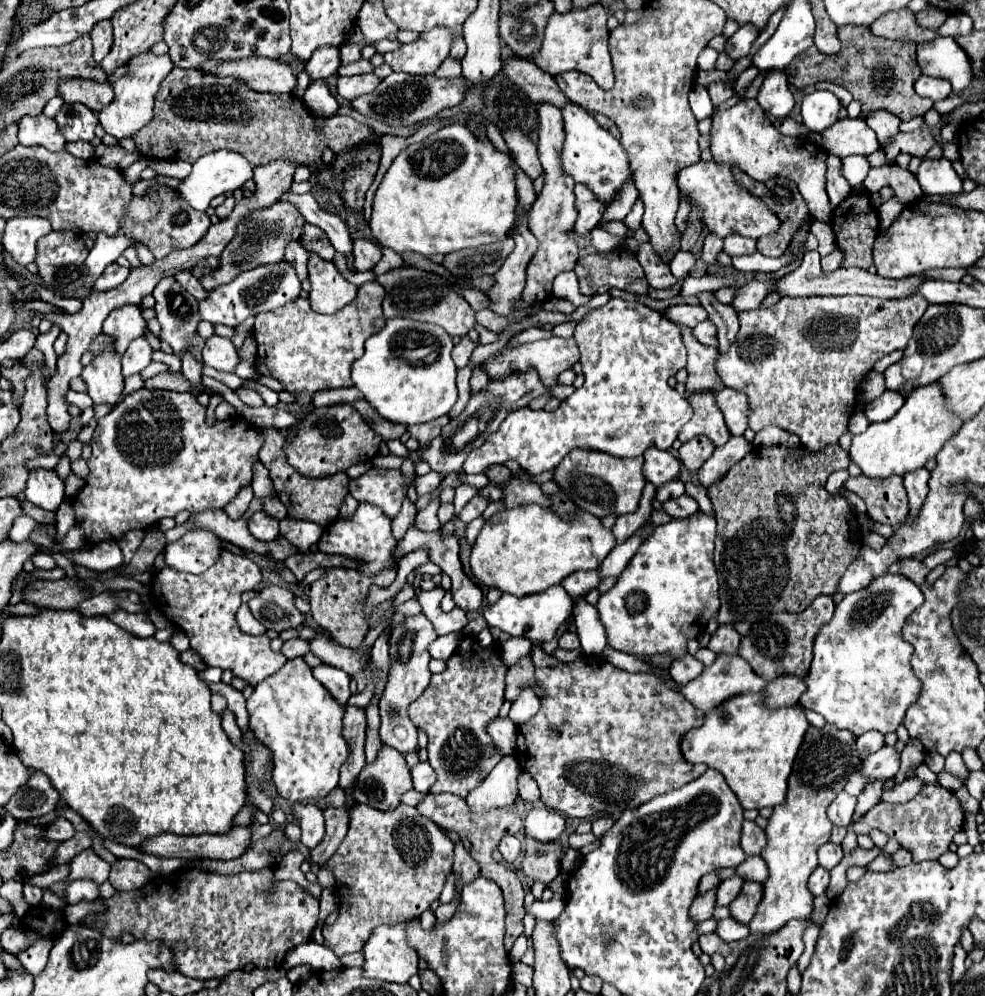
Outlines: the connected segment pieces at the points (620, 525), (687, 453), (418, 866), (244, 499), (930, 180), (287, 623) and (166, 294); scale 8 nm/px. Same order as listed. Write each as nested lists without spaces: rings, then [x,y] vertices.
[[[648,482],[644,488],[644,494],[640,498],[640,508],[634,514],[624,514],[624,516],[616,518],[616,524],[612,526],[612,534],[616,538],[616,544],[626,542],[632,534],[636,534],[636,530],[640,530],[644,526],[644,522],[648,520],[648,516],[652,512],[654,496],[656,496],[656,488]]]
[[[704,436],[692,438],[690,442],[682,444],[678,450],[680,460],[688,470],[700,470],[700,466],[712,456],[712,452],[714,452],[714,444]]]
[[[356,706],[346,708],[342,734],[350,746],[350,756],[340,768],[340,788],[346,794],[346,802],[342,808],[324,810],[326,836],[310,852],[310,862],[314,862],[318,868],[326,864],[326,868],[330,868],[336,876],[340,916],[332,926],[322,928],[324,946],[328,946],[336,956],[360,952],[376,926],[400,924],[428,910],[430,904],[438,900],[446,876],[452,870],[452,858],[454,858],[452,840],[430,818],[424,818],[416,808],[400,804],[396,810],[380,811],[364,804],[356,804],[356,800],[352,798],[352,784],[356,782],[360,770],[366,764],[364,762],[366,714],[362,708]]]
[[[244,486],[244,488],[240,490],[238,498],[234,498],[234,500],[224,508],[224,512],[226,512],[232,520],[238,520],[238,518],[242,518],[242,516],[244,516],[244,512],[248,510],[248,506],[250,506],[250,500],[252,500],[252,498],[254,498],[252,488],[250,488],[250,486]]]
[[[924,158],[916,172],[916,178],[924,194],[958,194],[962,190],[962,180],[954,172],[952,162],[948,162],[946,158]]]
[[[266,586],[256,598],[248,602],[254,618],[266,626],[266,630],[282,632],[296,628],[304,622],[304,616],[294,606],[294,594],[282,586]]]
[[[162,278],[158,282],[158,286],[154,288],[154,298],[156,298],[156,318],[162,326],[162,332],[160,332],[160,340],[162,342],[168,342],[170,348],[174,352],[182,352],[182,374],[194,382],[194,386],[200,386],[200,376],[202,376],[202,364],[194,360],[190,348],[192,348],[192,338],[196,336],[196,330],[198,330],[198,324],[200,324],[200,316],[198,316],[198,302],[196,298],[192,298],[190,292],[186,292],[174,278]]]

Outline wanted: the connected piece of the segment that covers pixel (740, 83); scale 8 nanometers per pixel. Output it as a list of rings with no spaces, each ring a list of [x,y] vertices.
[[[750,66],[750,68],[746,68],[746,70],[738,76],[734,90],[736,90],[736,94],[738,94],[740,98],[744,98],[744,88],[746,88],[754,78],[756,78],[756,74],[758,74],[758,70],[756,70],[754,66]]]

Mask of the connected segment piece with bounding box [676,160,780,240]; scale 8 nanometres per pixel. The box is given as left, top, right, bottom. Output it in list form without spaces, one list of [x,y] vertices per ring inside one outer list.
[[[696,162],[682,168],[676,174],[676,184],[680,188],[680,196],[688,196],[692,206],[700,208],[700,222],[708,226],[712,234],[718,238],[726,238],[730,232],[736,232],[746,238],[762,238],[774,234],[780,228],[780,218],[756,196],[752,196],[744,186],[740,186],[734,178],[732,162]]]

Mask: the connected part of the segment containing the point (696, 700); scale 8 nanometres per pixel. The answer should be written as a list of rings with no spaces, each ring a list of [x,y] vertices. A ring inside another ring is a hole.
[[[718,656],[716,662],[710,668],[706,668],[696,680],[688,682],[686,686],[676,684],[671,678],[661,679],[668,686],[680,690],[702,712],[708,712],[708,710],[716,708],[718,704],[726,702],[728,698],[734,698],[734,696],[740,696],[740,694],[748,694],[748,692],[760,692],[766,686],[766,680],[756,676],[754,670],[748,666],[748,662],[744,662],[744,658],[740,658],[740,656]]]

